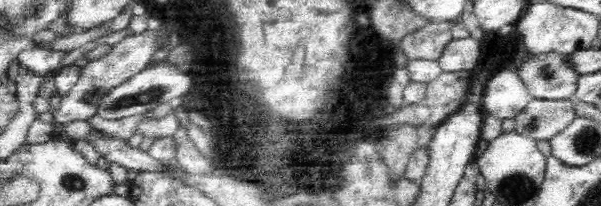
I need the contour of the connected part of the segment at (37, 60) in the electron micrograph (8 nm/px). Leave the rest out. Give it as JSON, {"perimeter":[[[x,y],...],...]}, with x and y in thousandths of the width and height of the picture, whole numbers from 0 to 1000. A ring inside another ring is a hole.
{"perimeter":[[[57,223],[35,243],[28,286],[33,316],[42,316],[58,359],[77,369],[101,330],[101,301],[110,257],[105,243],[78,243],[68,223]]]}

